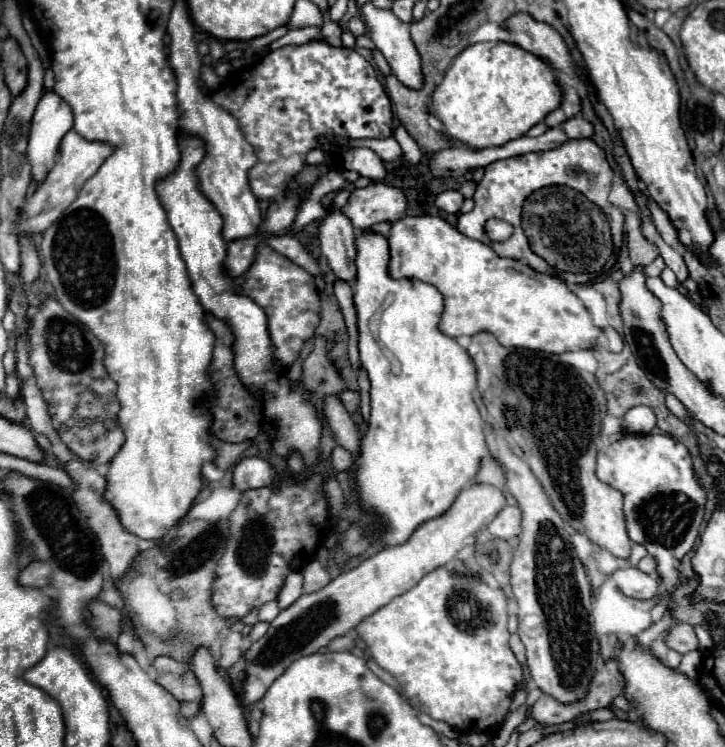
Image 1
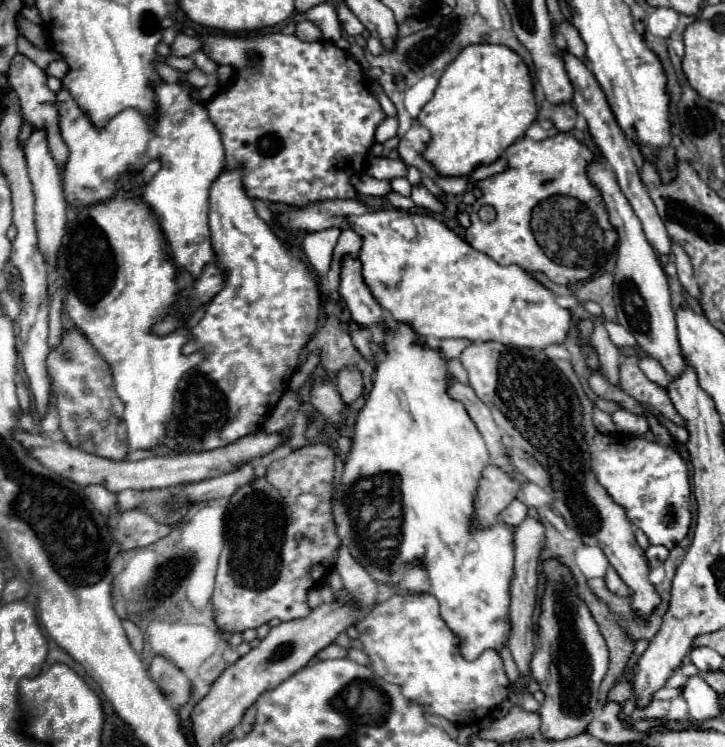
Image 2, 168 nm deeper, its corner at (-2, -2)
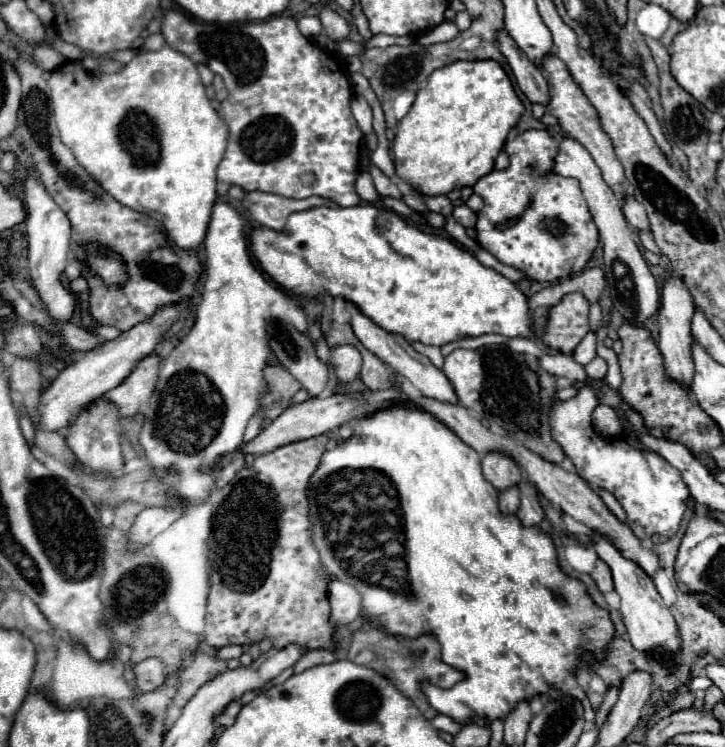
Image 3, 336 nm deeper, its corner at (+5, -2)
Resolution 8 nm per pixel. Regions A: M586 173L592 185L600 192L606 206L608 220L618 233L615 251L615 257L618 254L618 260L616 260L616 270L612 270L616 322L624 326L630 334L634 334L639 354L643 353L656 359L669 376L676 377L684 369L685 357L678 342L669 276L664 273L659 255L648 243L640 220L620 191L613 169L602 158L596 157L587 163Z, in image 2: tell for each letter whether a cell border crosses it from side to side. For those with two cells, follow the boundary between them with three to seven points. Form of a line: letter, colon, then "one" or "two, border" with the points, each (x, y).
A: one

